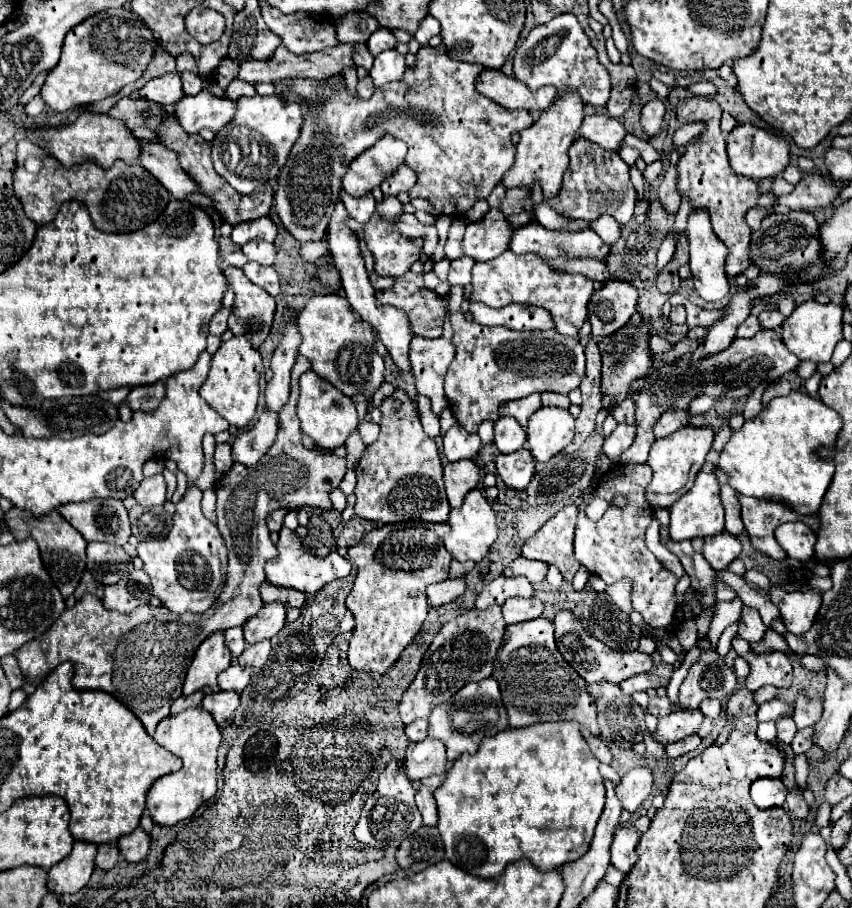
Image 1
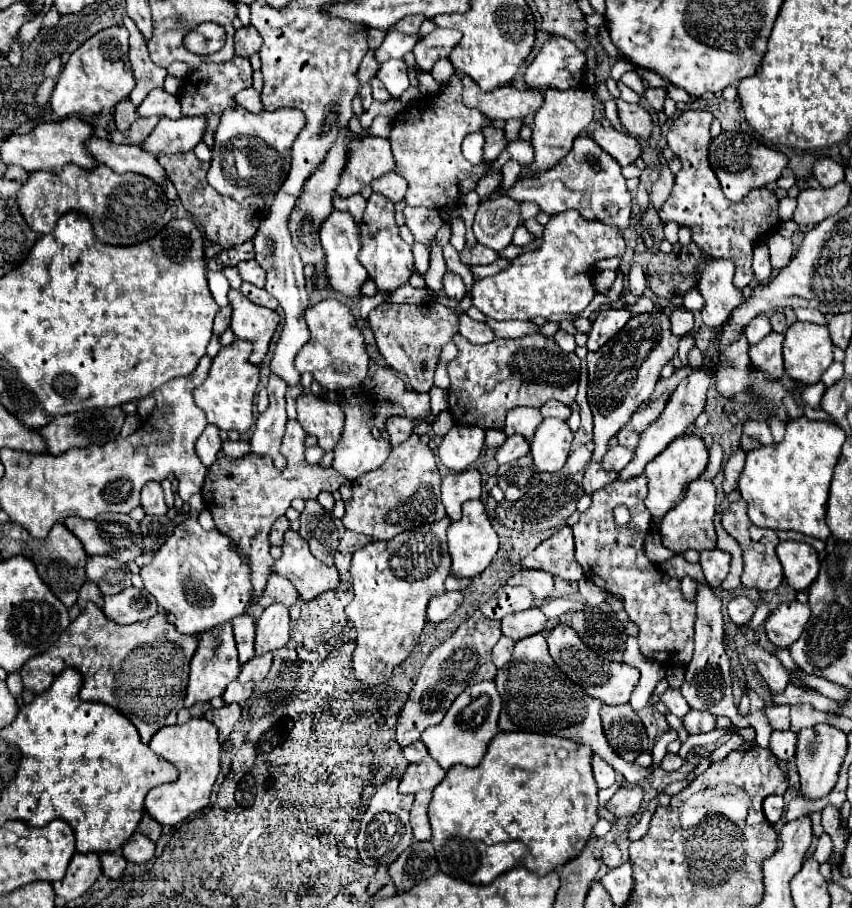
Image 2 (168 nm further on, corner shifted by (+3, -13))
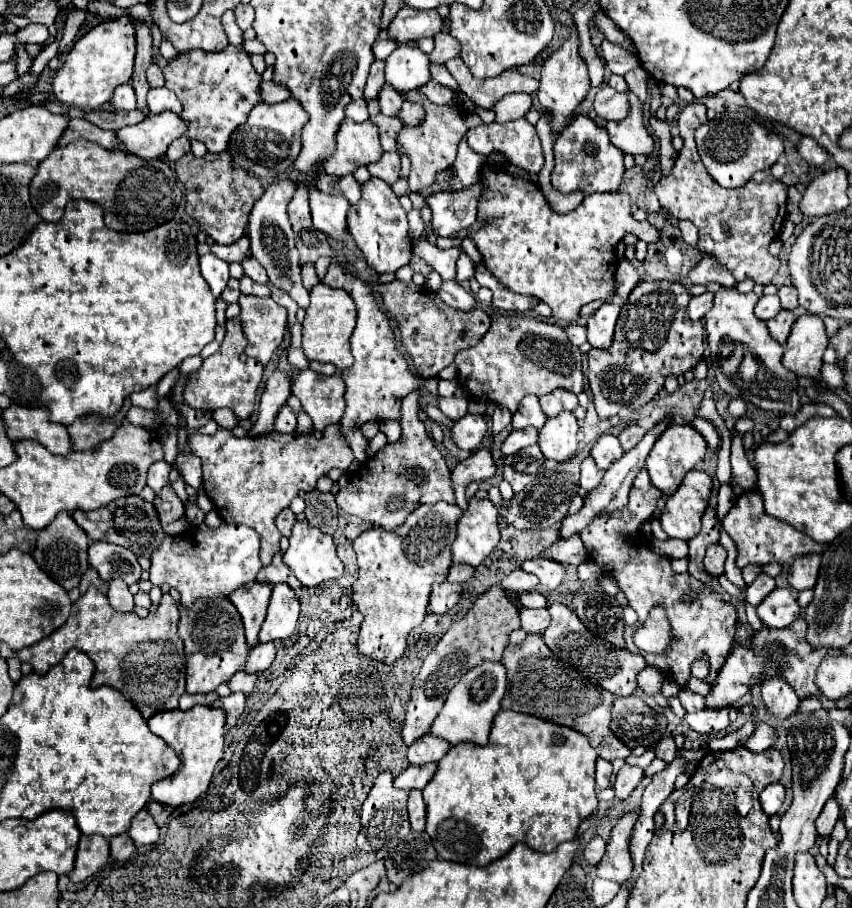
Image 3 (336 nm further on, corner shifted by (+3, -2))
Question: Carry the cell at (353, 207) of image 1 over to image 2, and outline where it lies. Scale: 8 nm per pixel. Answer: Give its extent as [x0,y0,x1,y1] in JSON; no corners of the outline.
[333,195,367,223]

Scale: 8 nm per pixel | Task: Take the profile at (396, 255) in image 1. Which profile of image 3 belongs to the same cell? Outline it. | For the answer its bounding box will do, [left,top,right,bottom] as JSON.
[347,178,413,274]

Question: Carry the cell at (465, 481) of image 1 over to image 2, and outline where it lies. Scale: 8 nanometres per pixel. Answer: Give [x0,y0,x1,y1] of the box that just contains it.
[441,469,481,521]

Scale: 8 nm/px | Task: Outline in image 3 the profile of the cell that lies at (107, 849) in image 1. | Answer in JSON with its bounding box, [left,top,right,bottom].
[109,834,135,862]

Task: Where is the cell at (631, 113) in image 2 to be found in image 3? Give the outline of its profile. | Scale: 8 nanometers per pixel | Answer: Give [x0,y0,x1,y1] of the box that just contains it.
[595,86,629,120]

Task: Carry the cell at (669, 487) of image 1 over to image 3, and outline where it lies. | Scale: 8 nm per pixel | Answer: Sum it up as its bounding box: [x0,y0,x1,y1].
[645,422,707,494]

